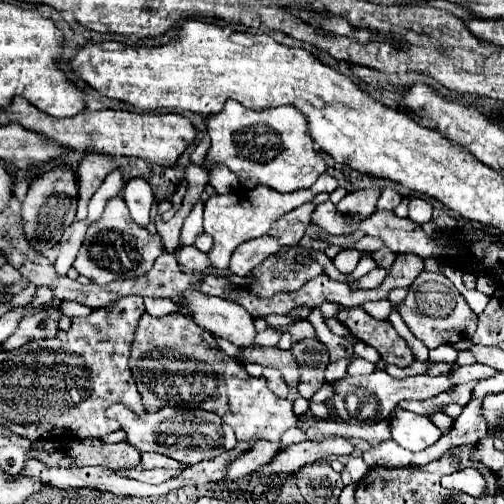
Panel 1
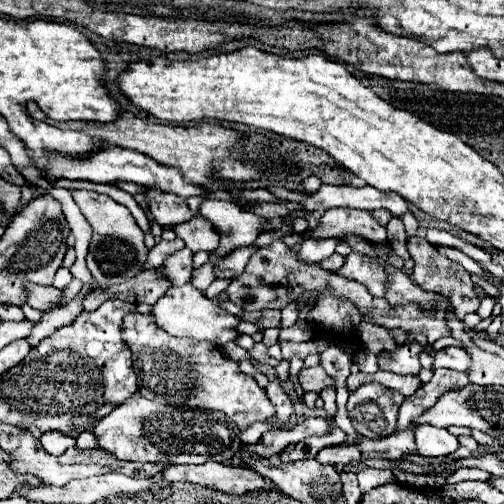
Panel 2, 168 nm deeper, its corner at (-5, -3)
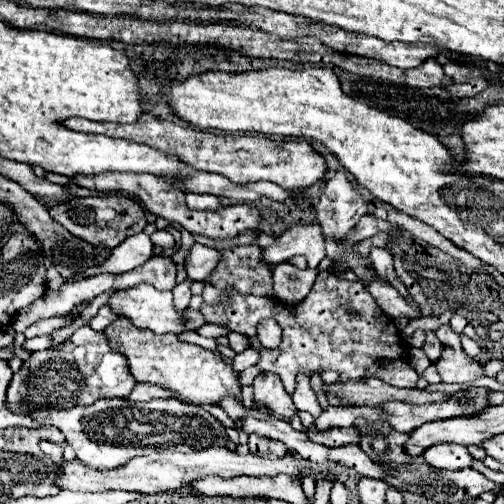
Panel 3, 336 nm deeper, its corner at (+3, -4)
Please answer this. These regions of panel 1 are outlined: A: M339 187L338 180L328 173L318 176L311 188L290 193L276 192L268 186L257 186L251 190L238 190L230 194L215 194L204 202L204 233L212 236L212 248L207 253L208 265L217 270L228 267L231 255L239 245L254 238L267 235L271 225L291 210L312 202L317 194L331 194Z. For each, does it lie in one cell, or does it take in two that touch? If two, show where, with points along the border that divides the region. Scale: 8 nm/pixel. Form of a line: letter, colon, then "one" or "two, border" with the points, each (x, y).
A: one

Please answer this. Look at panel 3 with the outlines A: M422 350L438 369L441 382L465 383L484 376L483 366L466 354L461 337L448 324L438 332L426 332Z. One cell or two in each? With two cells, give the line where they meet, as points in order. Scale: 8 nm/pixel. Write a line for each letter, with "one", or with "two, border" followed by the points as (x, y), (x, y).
A: two, border (438, 332), (437, 336), (442, 342), (443, 348), (439, 357), (432, 361)

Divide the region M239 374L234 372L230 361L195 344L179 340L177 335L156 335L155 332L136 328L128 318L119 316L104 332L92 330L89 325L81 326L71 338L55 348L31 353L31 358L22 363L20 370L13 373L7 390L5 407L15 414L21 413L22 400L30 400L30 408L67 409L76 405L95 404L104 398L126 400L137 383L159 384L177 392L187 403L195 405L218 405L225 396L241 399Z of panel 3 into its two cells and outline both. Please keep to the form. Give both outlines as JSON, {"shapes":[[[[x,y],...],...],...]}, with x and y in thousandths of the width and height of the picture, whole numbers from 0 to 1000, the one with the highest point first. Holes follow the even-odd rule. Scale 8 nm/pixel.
{"shapes":[[[[242,627],[230,631],[204,661],[222,696],[252,712],[270,760],[315,762],[387,804],[433,804],[446,786],[478,792],[474,742],[464,738],[456,716],[431,698],[361,679],[351,665],[310,665],[308,659],[270,651],[262,637]]],[[[171,645],[155,651],[137,675],[109,690],[62,700],[62,710],[44,720],[36,738],[26,740],[10,808],[38,821],[44,794],[60,794],[62,812],[133,812],[151,804],[188,802],[206,790],[250,794],[270,762],[248,706],[222,696],[204,659],[183,655]]]]}

